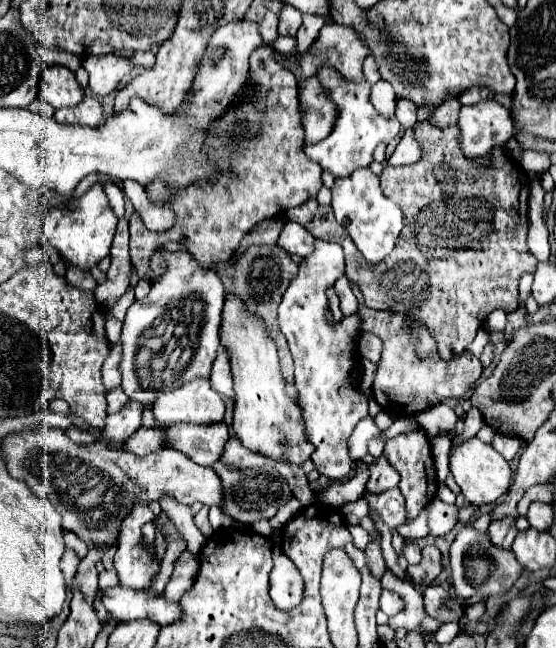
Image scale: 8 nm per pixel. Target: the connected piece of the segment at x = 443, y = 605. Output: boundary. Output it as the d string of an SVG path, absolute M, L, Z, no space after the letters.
M427 585L423 589L423 599L425 599L427 615L437 619L439 623L459 621L463 615L461 601L453 599L453 595L447 589L443 589L441 585Z

